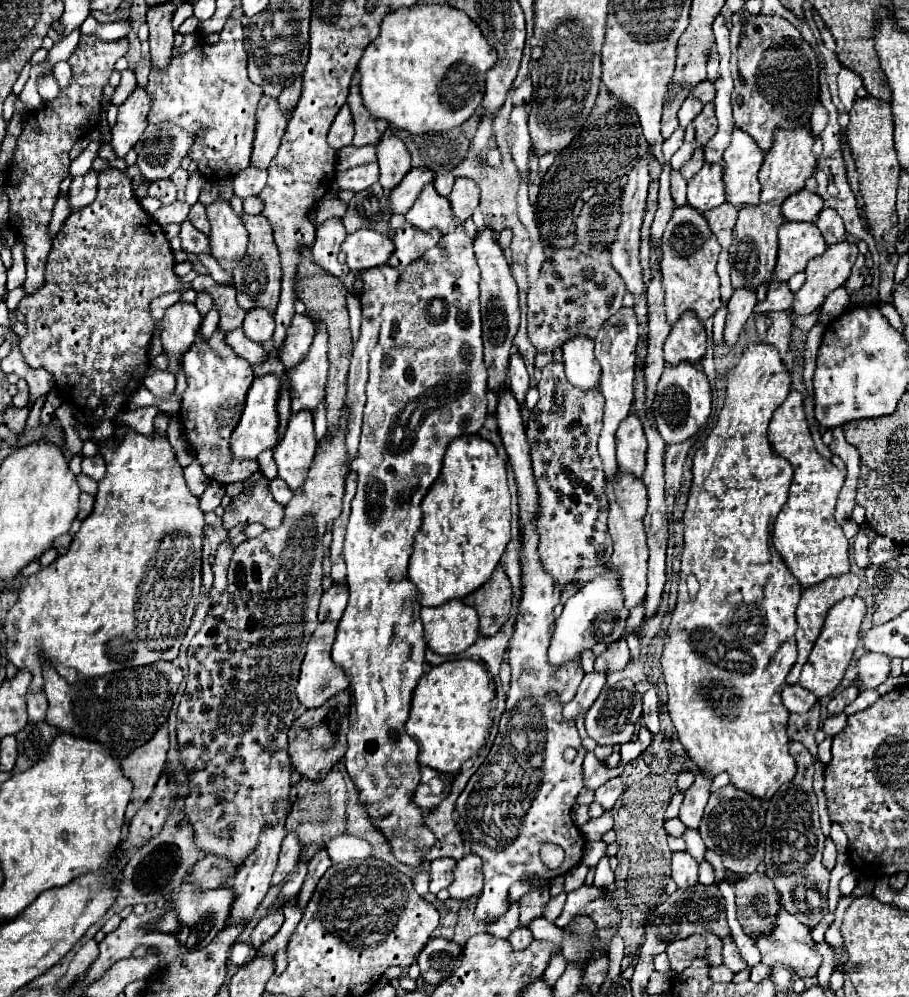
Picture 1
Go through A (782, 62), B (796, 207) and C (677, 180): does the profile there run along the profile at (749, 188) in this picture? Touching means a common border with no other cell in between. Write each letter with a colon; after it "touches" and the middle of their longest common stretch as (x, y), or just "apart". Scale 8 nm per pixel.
A: touches (751, 136)
B: apart
C: apart

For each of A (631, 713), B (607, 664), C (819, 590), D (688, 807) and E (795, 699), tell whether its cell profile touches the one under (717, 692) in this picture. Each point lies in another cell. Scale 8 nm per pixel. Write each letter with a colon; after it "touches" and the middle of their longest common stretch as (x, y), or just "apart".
A: apart
B: apart
C: touches (795, 637)
D: touches (704, 774)
E: touches (782, 700)

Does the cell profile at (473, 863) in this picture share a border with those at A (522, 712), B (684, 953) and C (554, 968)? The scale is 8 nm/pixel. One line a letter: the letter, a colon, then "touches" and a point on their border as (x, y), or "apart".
A: touches (481, 871)
B: apart
C: apart

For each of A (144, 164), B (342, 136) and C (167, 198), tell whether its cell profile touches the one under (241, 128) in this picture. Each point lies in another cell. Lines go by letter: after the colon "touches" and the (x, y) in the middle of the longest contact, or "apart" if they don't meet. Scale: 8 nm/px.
A: touches (177, 126)
B: apart
C: apart

